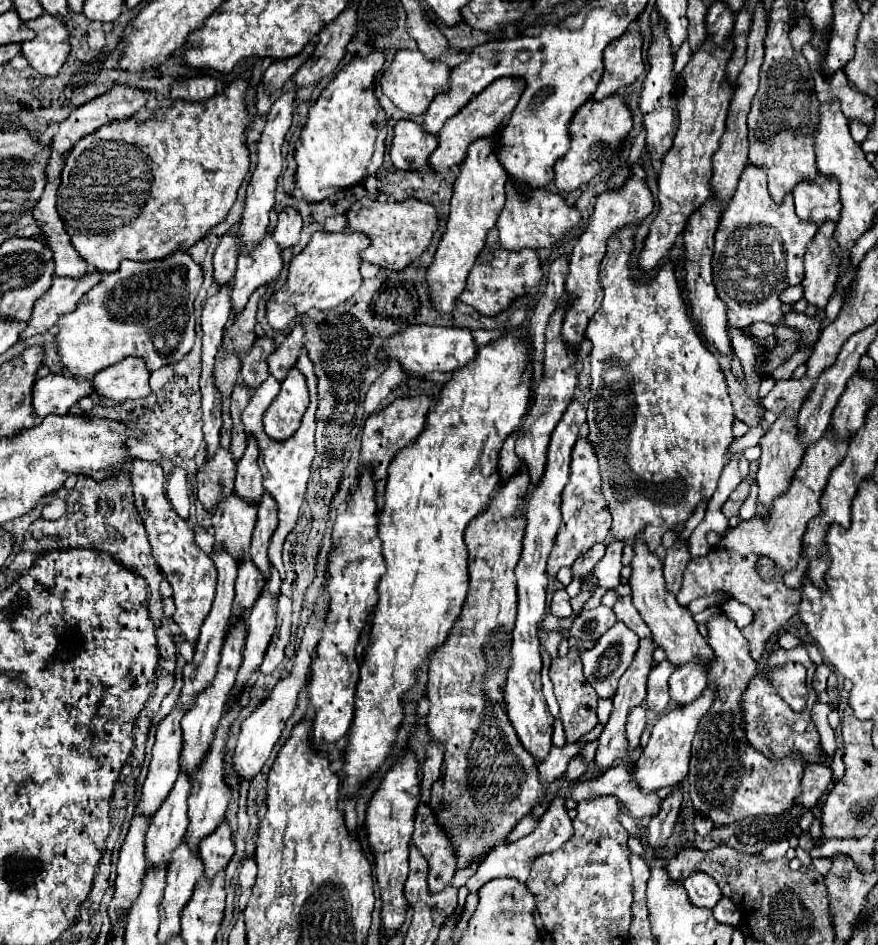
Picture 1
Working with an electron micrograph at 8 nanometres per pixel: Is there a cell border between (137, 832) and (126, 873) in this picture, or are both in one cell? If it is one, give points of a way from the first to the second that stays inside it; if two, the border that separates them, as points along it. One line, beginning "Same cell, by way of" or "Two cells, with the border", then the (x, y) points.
Same cell, by way of (126, 865)

